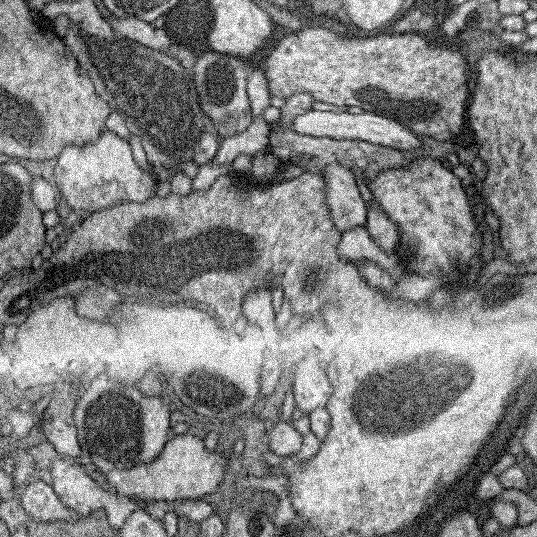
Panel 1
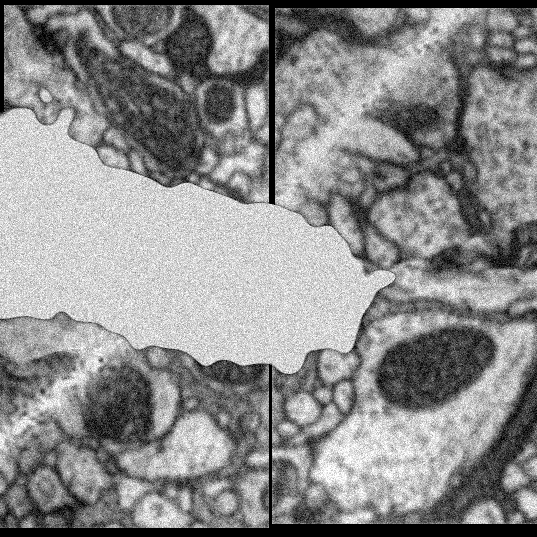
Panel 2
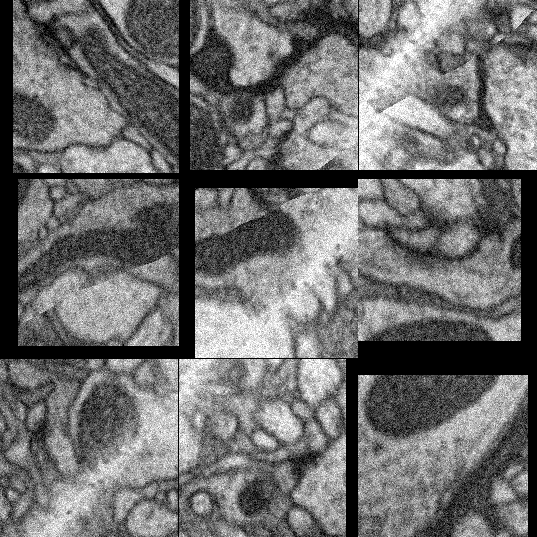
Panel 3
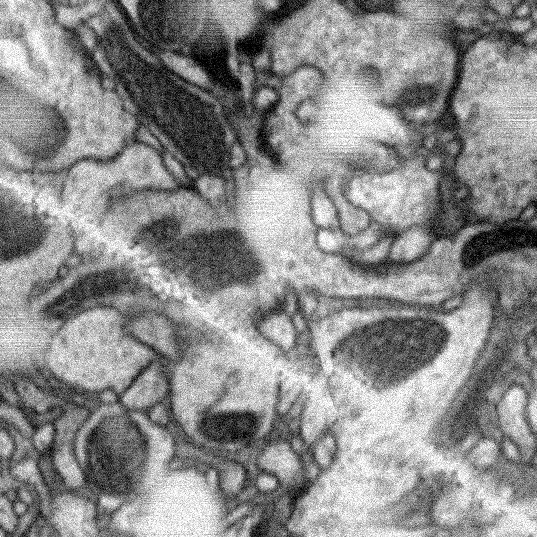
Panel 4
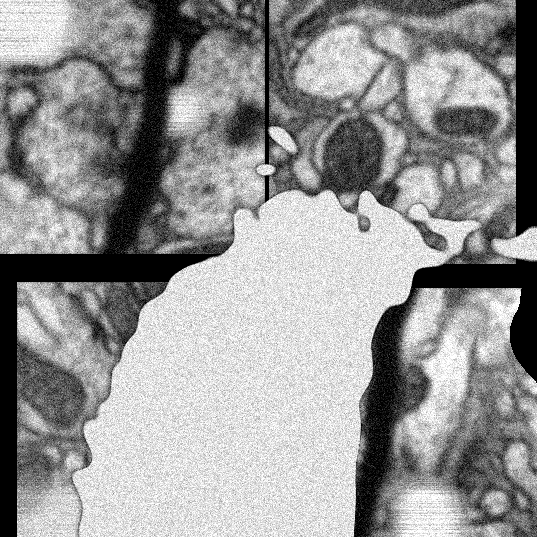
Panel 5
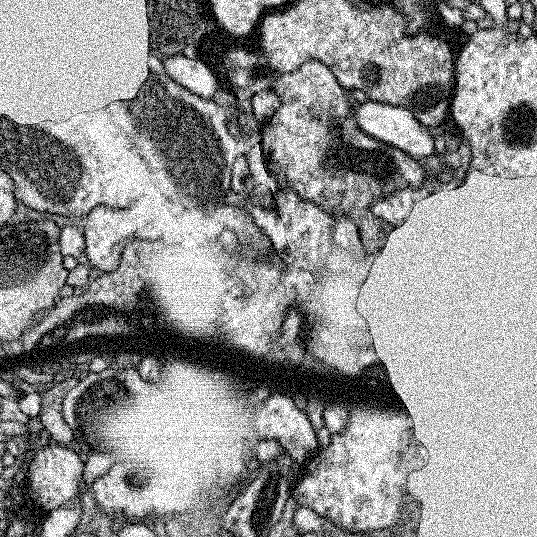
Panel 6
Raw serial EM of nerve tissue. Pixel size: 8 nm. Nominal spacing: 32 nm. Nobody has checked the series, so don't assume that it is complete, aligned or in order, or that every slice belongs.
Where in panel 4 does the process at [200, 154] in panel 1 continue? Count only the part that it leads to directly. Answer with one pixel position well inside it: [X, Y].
[238, 155]

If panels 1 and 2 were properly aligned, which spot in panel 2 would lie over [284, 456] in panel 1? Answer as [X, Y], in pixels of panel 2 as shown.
[303, 425]

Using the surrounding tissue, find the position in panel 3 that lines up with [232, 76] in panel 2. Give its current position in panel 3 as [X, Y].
[255, 86]

